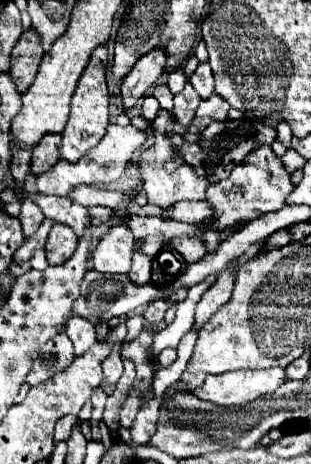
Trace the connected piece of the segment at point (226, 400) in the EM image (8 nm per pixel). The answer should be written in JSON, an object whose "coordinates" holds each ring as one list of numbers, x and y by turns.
{"coordinates":[[268,368,268,370,236,370,236,372,226,372,226,374,218,374,218,376,208,376,204,380,204,384,196,390,188,390,188,386,184,382,176,382,172,388,168,388,164,392,164,402,170,400,176,392,184,392,184,394,194,394,200,400,212,402,216,406,244,406,264,394,274,392,278,386,282,386,286,380,286,372,284,368]]}

